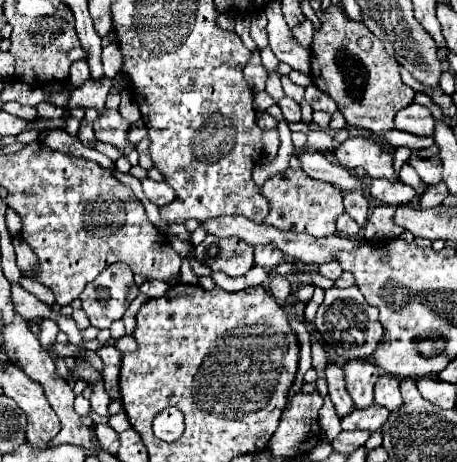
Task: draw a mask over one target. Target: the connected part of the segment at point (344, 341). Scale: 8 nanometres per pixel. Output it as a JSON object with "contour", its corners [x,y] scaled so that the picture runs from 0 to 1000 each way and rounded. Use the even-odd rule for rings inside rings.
{"contour":[[[768,619],[755,628],[742,628],[742,623],[716,628],[711,649],[694,671],[689,706],[707,732],[707,745],[733,766],[759,771],[759,775],[807,775],[838,727],[838,706],[829,697],[825,667],[794,649],[781,619]]]}

